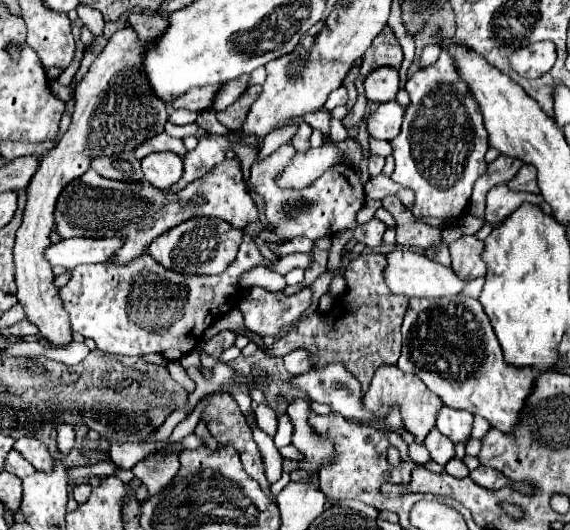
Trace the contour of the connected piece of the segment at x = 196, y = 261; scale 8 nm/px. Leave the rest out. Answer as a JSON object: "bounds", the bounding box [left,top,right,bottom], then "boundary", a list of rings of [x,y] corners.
{"bounds":[147,217,243,275],"boundary":[[[193,217],[193,219],[187,219],[187,223],[181,223],[169,231],[165,231],[157,239],[153,239],[153,243],[147,247],[147,251],[153,259],[157,259],[167,269],[183,271],[187,275],[193,275],[193,273],[217,275],[217,273],[223,273],[227,269],[227,265],[235,259],[241,239],[243,239],[243,231],[231,227],[223,219]]]}

